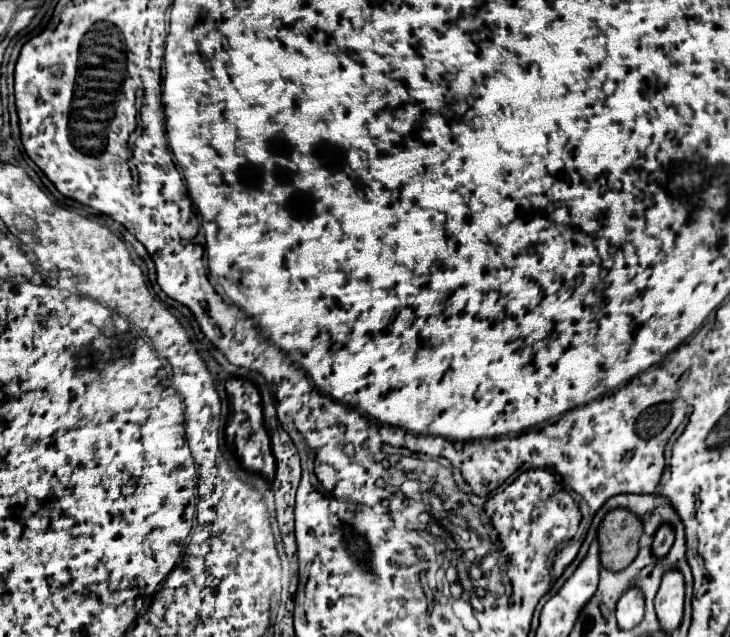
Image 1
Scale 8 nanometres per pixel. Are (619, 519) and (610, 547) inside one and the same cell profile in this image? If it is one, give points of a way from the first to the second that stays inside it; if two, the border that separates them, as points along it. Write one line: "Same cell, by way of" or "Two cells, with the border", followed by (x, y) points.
Same cell, by way of (614, 534)

